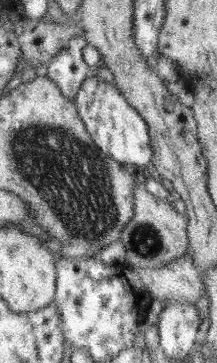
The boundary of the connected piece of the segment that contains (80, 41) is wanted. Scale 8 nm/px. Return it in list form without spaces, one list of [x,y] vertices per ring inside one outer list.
[[[76,35],[73,37],[69,45],[62,48],[48,66],[48,77],[56,83],[56,86],[64,94],[64,97],[73,99],[76,97],[77,91],[84,81],[92,78],[96,71],[104,66],[103,60],[99,61],[98,67],[88,66],[84,62],[82,49],[87,45],[87,41],[83,37]]]

